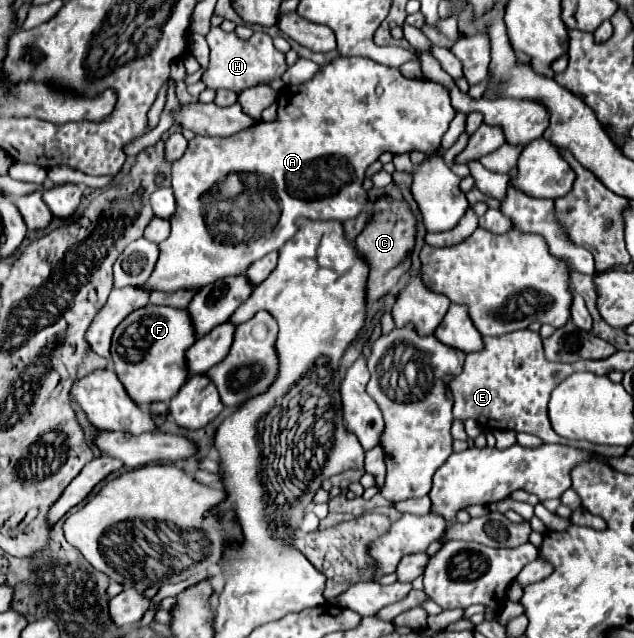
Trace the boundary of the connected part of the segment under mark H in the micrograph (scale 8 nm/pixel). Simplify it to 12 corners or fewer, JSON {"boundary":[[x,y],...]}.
{"boundary":[[210,27],[202,81],[232,89],[282,79],[286,55],[266,33],[240,41]]}

